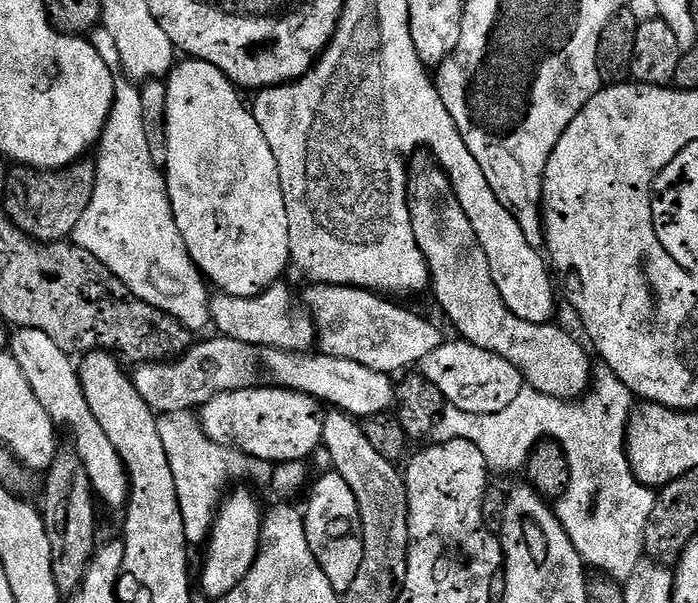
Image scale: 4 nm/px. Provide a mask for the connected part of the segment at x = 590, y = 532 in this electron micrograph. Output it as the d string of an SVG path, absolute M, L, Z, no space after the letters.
M600 366L595 369L590 381L590 391L579 402L555 400L543 396L541 392L535 392L533 388L525 387L524 391L518 394L518 398L514 398L514 402L510 402L506 410L498 410L498 414L475 416L448 406L440 413L438 422L432 427L430 440L434 444L465 440L478 446L482 458L493 473L516 472L519 468L521 471L527 465L528 453L532 451L534 442L547 438L559 445L567 460L568 484L567 490L555 505L555 514L581 561L587 567L598 568L602 571L599 573L605 577L623 582L628 580L633 570L642 562L646 522L650 520L657 497L653 489L636 480L629 466L626 441L628 417L631 416L633 407L632 391L609 368Z

